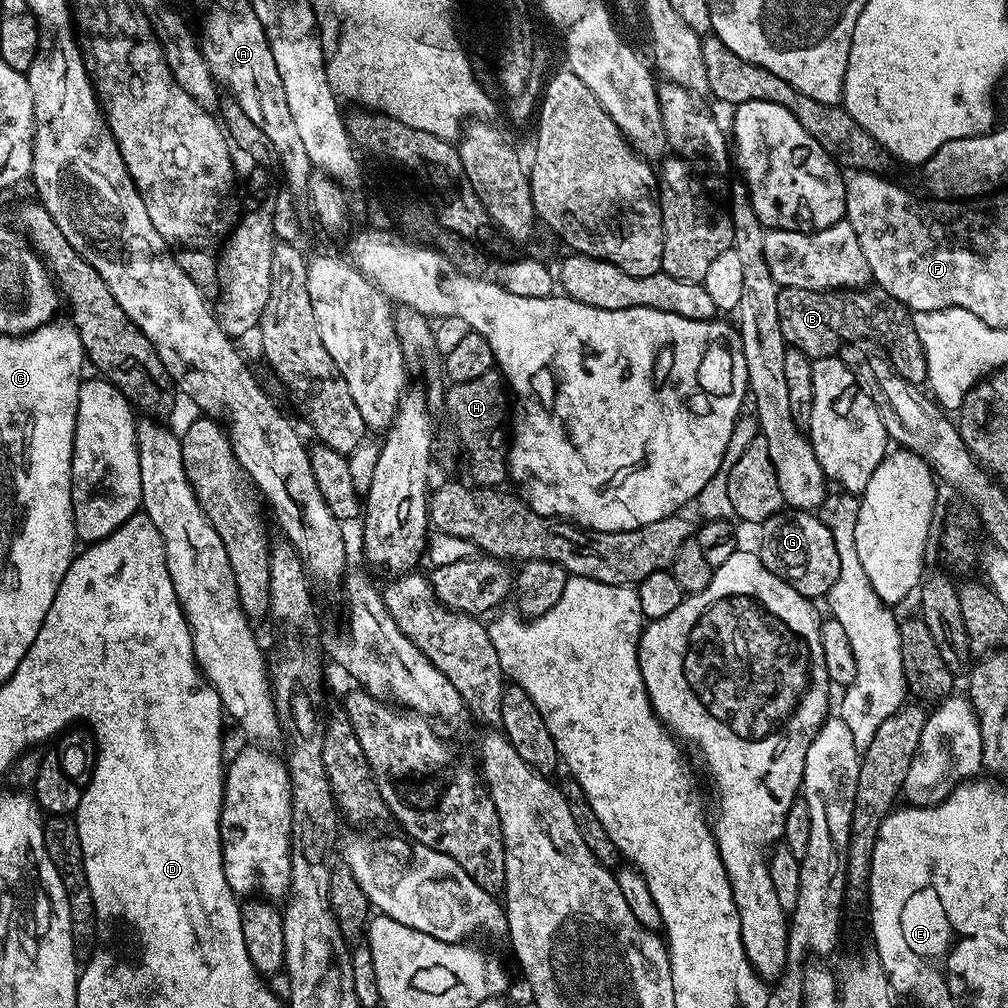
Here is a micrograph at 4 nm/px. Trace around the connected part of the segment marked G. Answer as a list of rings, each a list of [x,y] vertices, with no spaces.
[[[789,511],[789,516],[769,516],[762,525],[758,555],[760,560],[778,578],[793,584],[798,594],[809,598],[823,597],[838,578],[838,546],[834,546],[834,534],[821,522],[819,515],[811,511]]]

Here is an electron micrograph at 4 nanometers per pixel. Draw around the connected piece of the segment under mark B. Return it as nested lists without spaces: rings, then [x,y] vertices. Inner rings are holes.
[[[878,286],[826,290],[781,287],[777,304],[778,321],[786,344],[801,348],[807,356],[835,356],[845,342],[874,340],[883,348],[897,375],[917,386],[927,381],[928,367],[916,327],[912,324],[913,313],[886,294],[886,290]]]

